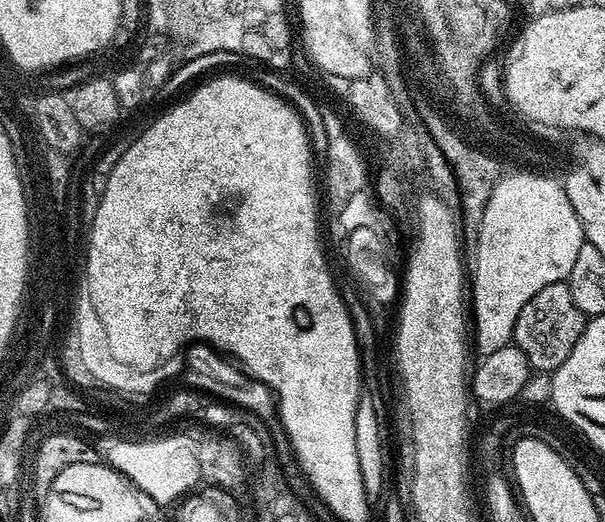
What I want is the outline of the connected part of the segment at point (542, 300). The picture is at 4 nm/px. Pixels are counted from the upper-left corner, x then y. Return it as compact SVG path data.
M567 283L551 284L538 290L538 294L522 306L518 322L514 322L512 344L526 354L526 362L533 373L553 373L558 366L562 366L562 362L566 362L566 358L570 358L570 350L574 350L585 323L586 317L578 306L574 306L574 297Z

